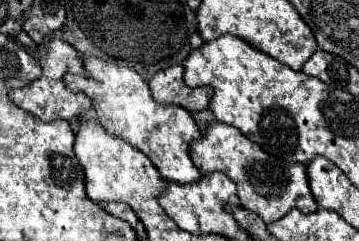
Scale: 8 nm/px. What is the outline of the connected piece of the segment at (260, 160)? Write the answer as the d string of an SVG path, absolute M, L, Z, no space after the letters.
M213 122L207 132L191 144L191 158L201 174L227 174L237 184L237 196L241 198L241 206L259 214L265 224L279 220L293 208L301 210L303 214L311 214L319 208L309 188L305 164L287 164L283 160L273 160L237 128L223 122Z

